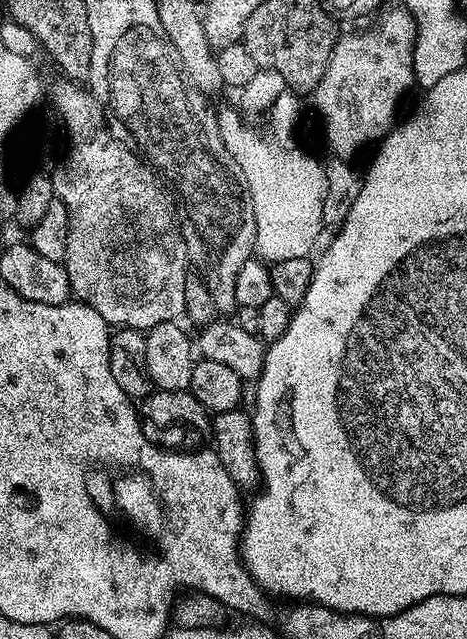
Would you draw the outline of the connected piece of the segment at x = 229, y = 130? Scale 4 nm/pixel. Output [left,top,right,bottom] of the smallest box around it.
[217,91,327,263]

